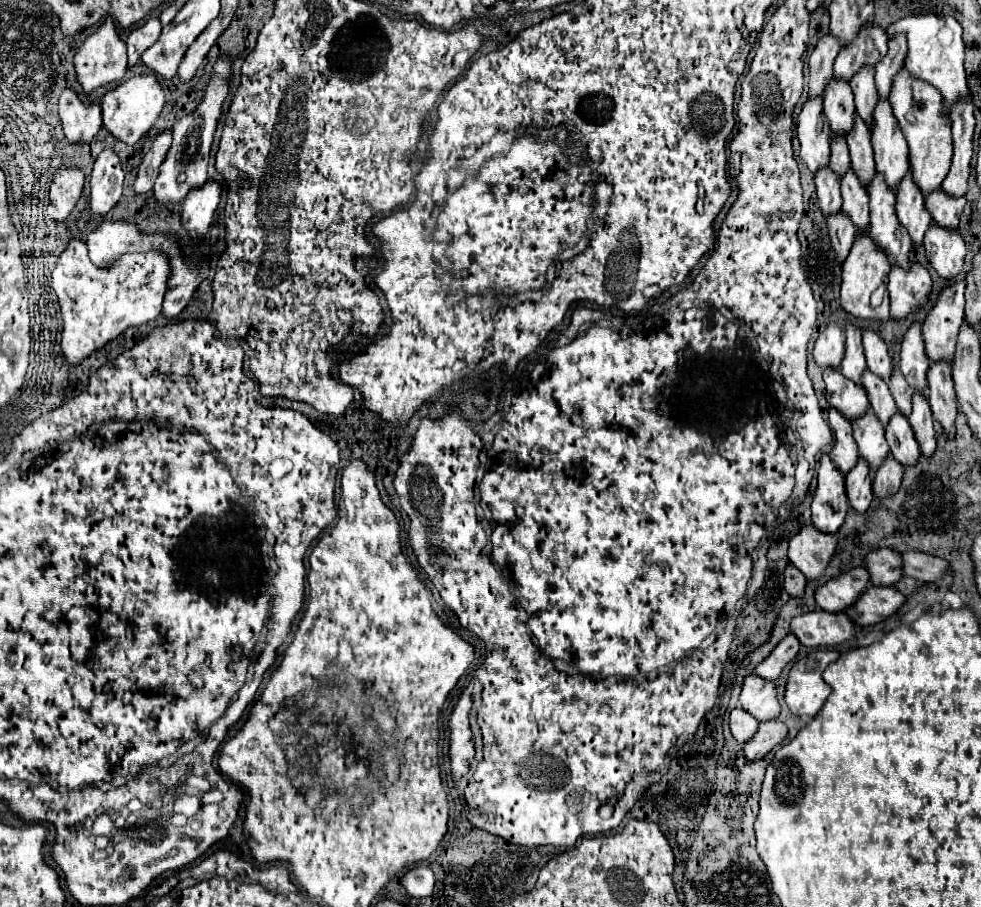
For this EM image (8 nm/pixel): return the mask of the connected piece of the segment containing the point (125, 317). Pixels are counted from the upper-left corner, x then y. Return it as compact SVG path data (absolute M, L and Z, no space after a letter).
M77 238L71 240L67 250L57 260L51 284L59 298L63 316L63 358L69 364L81 364L95 350L119 338L125 330L153 322L161 314L167 278L169 264L159 252L125 254L113 268L99 270L87 258L85 242Z

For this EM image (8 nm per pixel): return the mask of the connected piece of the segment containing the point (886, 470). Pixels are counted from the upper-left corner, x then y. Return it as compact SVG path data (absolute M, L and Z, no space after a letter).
M891 456L887 458L887 462L883 462L883 466L879 468L879 474L875 474L873 480L873 494L879 498L887 498L891 494L895 494L901 486L901 478L903 478L903 466L899 466Z

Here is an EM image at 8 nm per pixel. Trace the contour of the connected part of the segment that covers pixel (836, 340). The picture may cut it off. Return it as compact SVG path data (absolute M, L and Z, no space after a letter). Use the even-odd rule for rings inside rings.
M829 324L817 338L813 348L813 358L819 368L837 370L845 356L845 332L837 324Z

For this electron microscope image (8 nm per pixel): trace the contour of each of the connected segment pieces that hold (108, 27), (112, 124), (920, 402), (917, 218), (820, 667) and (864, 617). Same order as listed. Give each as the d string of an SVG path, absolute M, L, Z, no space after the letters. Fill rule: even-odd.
M107 18L77 50L75 54L75 70L77 70L77 80L85 94L95 92L99 86L109 86L113 82L119 82L125 78L127 72L127 54L125 54L125 44L119 40L119 34L115 30L113 18Z
M149 74L149 76L133 76L129 80L125 80L115 90L107 92L101 98L101 106L103 106L103 126L107 128L107 132L113 138L125 142L127 146L135 146L157 122L157 118L165 106L165 98L163 98L163 90L159 86L157 78L153 74Z
M915 394L913 398L913 412L909 416L909 424L915 432L915 440L921 448L921 454L925 458L931 458L935 454L935 430L933 430L933 418L929 404L923 394Z
M907 174L897 190L897 218L899 224L907 230L915 248L923 246L925 232L931 226L931 216L927 214L927 210L923 210L923 202L925 198L919 194L919 190L915 190L911 174Z
M813 650L801 658L789 672L785 702L793 714L809 720L819 714L831 688L823 680L823 670L839 658L835 650Z
M869 586L855 602L855 606L845 614L851 616L853 622L857 622L859 626L871 626L895 614L905 604L905 600L907 598L893 586Z

